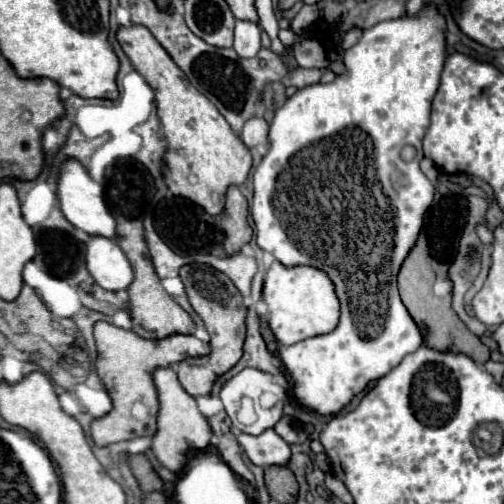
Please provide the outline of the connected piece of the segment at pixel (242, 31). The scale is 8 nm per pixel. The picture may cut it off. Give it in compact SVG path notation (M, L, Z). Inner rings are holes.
M236 21L234 51L240 57L256 57L260 51L260 27L252 21Z

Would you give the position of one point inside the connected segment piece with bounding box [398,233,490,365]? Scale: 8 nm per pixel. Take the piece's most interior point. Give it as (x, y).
(442, 330)

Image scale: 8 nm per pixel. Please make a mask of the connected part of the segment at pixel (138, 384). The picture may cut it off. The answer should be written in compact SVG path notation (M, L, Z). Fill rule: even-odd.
M98 321L94 325L94 337L98 337L98 359L96 359L96 373L102 379L106 391L112 397L112 411L104 417L98 417L90 425L92 441L98 447L128 441L134 437L152 437L156 433L156 413L158 413L158 395L152 381L152 371L156 367L170 367L180 363L186 357L198 357L210 353L208 343L196 339L194 335L174 333L170 337L150 341L134 331L116 327L106 321Z

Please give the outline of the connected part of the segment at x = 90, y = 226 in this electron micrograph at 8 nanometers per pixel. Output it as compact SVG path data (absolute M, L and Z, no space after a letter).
M72 157L64 159L58 169L58 199L60 199L60 211L74 227L86 231L88 235L102 235L108 239L116 237L116 221L106 209L102 187L88 175L82 163Z

